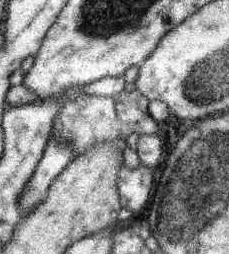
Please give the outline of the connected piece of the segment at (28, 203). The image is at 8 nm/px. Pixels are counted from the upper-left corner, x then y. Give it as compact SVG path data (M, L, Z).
M49 138L46 148L44 148L43 157L36 165L33 175L24 185L23 192L19 195L20 209L33 210L36 204L42 203L48 195L50 184L56 178L67 164L70 164L72 146L58 142L56 138Z

